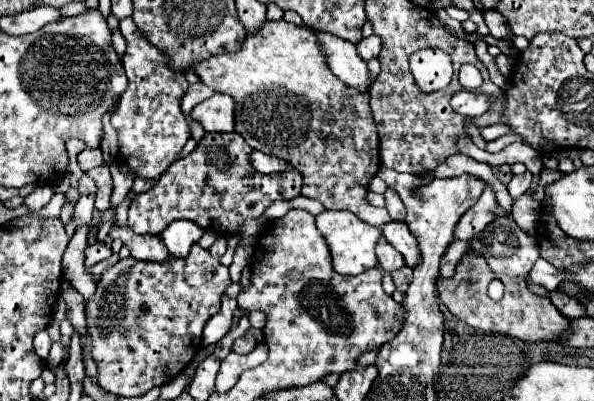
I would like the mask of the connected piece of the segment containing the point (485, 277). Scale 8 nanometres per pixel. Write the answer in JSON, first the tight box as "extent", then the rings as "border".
{"extent":[438,251,570,341],"border":[[[474,251],[464,253],[460,263],[456,265],[456,273],[452,279],[438,279],[438,297],[442,303],[450,309],[454,317],[464,321],[466,325],[480,329],[480,331],[490,331],[490,333],[502,333],[510,335],[522,341],[552,341],[560,337],[564,331],[568,331],[570,321],[556,311],[552,301],[548,297],[540,297],[532,293],[526,285],[524,277],[502,277],[500,281],[504,283],[504,297],[500,301],[492,301],[488,297],[488,285],[490,281],[496,279],[484,263],[482,255],[476,255]]]}

